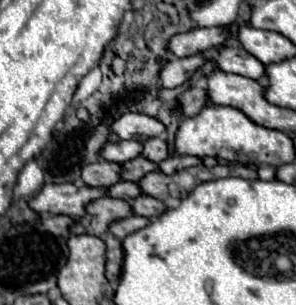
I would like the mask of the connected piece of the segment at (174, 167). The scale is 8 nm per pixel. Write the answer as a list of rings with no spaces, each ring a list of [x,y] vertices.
[[[170,156],[170,158],[162,160],[158,166],[160,166],[160,172],[164,172],[164,174],[176,174],[184,168],[198,166],[198,164],[200,164],[200,158],[196,158],[196,156]]]

